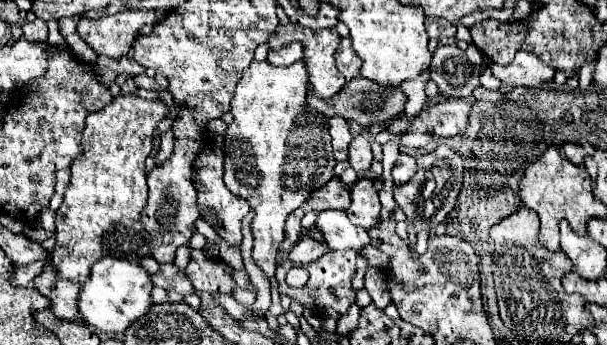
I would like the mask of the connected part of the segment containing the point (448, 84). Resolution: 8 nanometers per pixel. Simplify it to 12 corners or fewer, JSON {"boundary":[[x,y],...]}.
{"boundary":[[438,46],[430,78],[446,98],[468,98],[480,68],[458,46]]}

